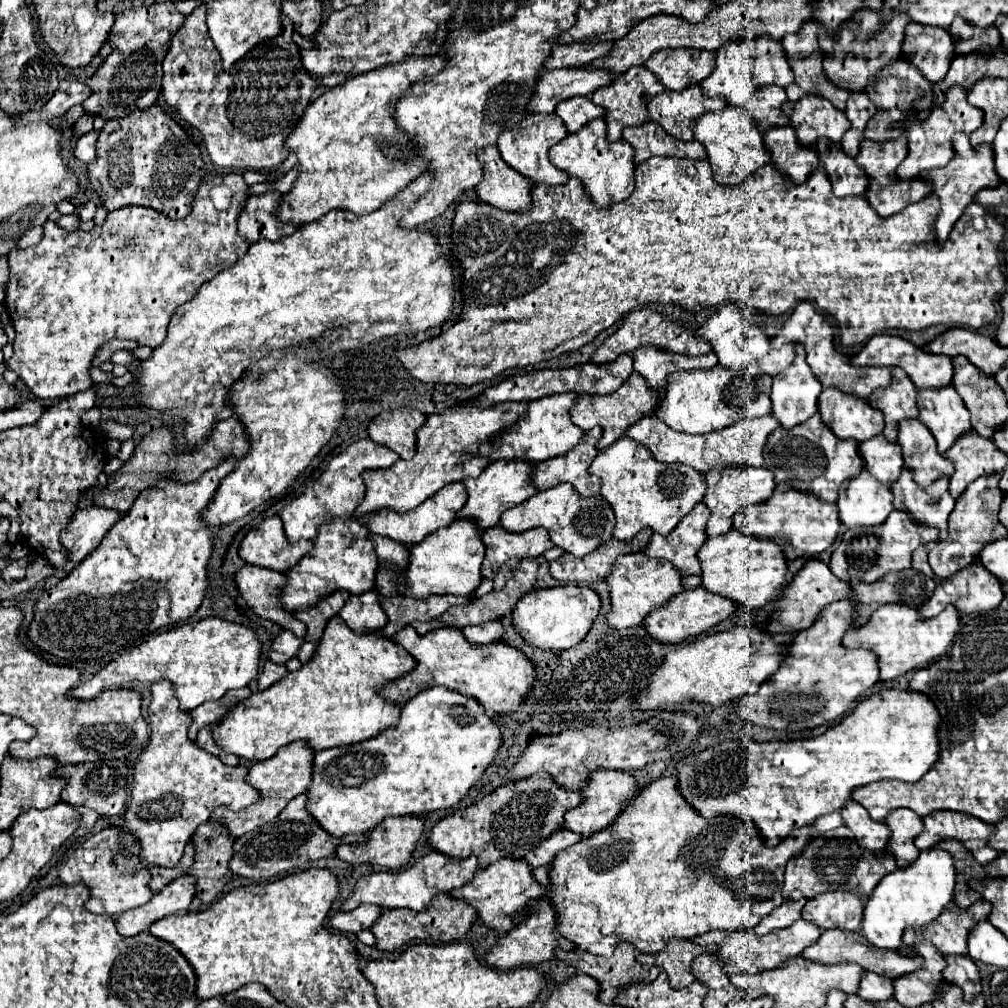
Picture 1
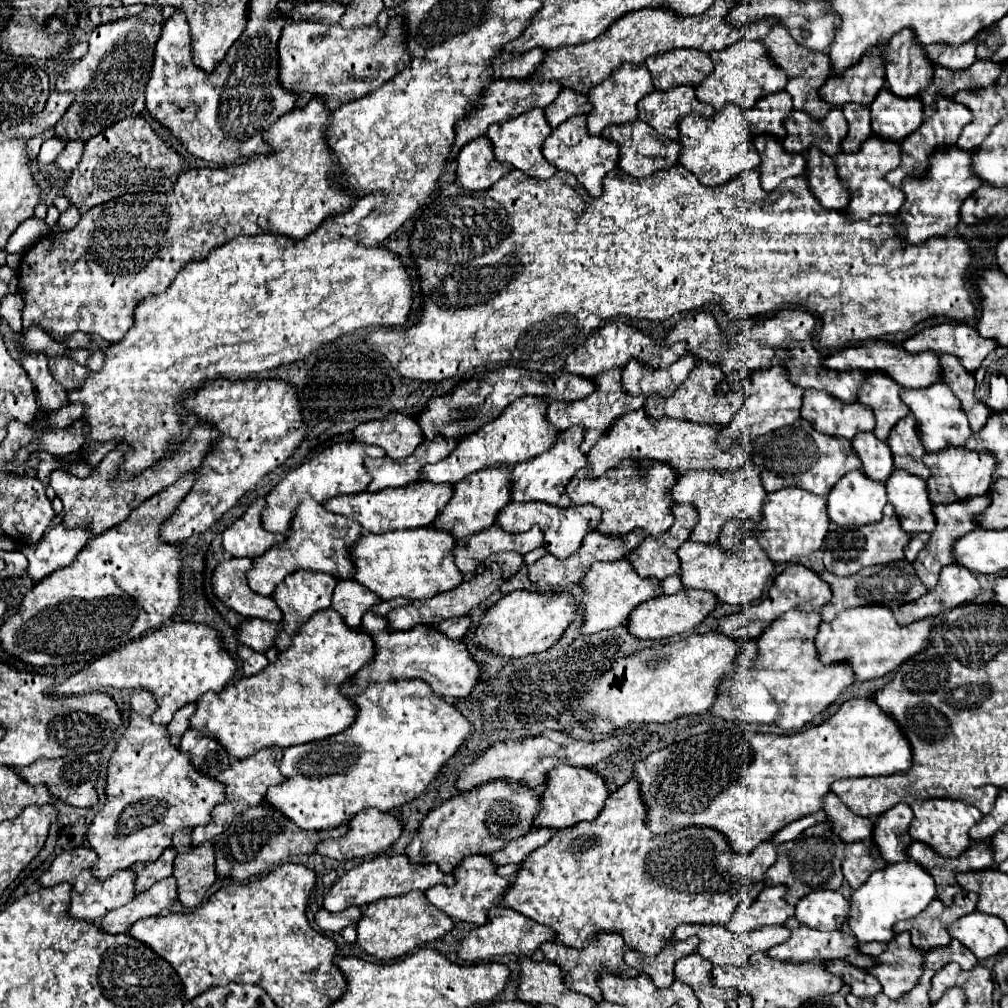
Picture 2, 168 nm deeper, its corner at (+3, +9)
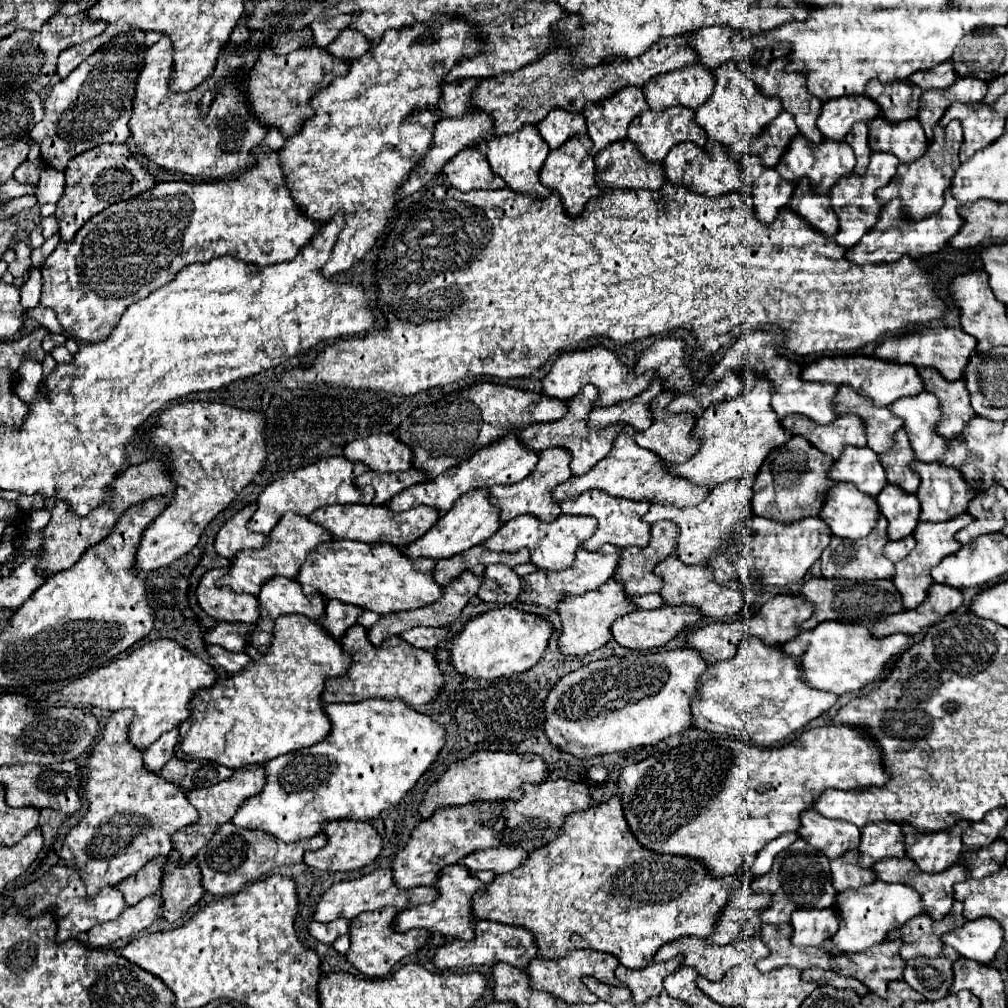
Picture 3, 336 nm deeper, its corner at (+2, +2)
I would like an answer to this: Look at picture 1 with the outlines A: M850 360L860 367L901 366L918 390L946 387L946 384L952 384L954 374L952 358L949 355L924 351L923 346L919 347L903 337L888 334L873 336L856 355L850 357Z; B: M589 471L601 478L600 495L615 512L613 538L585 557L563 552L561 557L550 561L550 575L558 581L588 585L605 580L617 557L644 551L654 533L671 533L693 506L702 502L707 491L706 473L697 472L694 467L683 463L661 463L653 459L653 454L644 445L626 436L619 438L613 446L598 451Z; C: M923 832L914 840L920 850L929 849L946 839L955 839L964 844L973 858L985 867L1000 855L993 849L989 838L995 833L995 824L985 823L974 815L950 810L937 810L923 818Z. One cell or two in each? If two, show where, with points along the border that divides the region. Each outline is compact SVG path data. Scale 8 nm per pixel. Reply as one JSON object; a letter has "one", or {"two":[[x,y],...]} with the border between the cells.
{"A":"one","B":{"two":[[654,532],[649,527],[643,527],[629,540],[613,538]]},"C":"one"}

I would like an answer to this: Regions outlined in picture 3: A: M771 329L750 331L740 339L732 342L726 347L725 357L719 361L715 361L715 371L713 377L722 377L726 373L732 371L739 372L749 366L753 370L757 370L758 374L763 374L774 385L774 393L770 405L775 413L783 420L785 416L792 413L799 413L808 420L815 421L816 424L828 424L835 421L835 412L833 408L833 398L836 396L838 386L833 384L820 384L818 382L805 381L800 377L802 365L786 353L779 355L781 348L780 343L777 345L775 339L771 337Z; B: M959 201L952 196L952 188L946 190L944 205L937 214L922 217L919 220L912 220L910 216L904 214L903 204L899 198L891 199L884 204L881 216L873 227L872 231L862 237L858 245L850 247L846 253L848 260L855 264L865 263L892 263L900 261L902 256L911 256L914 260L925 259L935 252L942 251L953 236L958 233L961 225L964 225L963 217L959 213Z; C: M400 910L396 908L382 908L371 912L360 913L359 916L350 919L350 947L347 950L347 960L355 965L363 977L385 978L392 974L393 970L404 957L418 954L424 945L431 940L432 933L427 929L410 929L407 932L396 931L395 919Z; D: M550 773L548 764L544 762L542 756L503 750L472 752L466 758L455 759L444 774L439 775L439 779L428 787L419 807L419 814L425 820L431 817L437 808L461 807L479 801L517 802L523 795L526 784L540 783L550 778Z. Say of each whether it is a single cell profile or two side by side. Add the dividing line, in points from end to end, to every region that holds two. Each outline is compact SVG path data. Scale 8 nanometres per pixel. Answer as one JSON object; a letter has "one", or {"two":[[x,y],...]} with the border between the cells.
{"A":"one","B":"one","C":"one","D":"one"}

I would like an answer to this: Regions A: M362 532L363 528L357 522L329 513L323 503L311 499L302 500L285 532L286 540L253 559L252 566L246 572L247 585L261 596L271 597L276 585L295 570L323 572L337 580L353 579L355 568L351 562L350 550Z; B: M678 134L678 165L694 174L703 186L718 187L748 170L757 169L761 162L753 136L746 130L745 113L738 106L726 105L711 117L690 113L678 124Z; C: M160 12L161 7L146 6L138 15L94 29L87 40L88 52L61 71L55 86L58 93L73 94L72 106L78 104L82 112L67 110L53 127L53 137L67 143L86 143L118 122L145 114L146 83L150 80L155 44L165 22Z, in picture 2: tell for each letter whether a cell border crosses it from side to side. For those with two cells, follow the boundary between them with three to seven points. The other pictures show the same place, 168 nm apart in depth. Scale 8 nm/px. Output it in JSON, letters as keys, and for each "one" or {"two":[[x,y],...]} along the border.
{"A":"one","B":"one","C":"one"}

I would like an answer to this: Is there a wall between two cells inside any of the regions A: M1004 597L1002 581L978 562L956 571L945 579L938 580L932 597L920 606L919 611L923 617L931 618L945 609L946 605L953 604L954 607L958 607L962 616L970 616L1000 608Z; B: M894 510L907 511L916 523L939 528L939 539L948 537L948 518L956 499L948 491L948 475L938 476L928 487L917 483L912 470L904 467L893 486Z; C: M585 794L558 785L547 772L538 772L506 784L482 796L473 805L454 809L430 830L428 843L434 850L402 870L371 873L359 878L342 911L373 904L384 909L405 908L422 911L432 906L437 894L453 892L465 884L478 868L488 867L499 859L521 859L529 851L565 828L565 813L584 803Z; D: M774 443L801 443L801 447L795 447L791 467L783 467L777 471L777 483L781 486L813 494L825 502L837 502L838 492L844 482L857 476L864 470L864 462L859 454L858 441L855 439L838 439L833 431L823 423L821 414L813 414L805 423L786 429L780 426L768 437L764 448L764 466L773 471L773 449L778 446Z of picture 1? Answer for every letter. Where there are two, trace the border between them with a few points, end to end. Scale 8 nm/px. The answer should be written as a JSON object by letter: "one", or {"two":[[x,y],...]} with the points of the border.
{"A":"one","B":"one","C":{"two":[[434,852],[438,851],[442,854],[458,858],[474,855],[477,858],[478,867]]},"D":"one"}

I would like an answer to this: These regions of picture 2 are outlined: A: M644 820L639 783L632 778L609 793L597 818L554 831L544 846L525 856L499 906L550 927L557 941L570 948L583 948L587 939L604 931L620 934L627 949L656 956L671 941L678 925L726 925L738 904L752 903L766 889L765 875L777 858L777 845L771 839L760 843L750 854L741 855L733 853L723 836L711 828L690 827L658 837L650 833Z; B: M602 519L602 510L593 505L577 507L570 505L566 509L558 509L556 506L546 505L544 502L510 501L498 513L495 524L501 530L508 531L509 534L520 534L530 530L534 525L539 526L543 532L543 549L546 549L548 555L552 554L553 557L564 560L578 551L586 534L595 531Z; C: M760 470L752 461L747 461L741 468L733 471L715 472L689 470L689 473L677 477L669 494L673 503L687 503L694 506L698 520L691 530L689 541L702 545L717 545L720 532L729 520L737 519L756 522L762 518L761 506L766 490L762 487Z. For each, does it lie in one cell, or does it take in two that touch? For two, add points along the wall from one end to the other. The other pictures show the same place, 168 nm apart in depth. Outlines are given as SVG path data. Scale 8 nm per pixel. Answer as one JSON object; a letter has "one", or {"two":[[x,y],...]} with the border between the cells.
{"A":"one","B":"one","C":"one"}

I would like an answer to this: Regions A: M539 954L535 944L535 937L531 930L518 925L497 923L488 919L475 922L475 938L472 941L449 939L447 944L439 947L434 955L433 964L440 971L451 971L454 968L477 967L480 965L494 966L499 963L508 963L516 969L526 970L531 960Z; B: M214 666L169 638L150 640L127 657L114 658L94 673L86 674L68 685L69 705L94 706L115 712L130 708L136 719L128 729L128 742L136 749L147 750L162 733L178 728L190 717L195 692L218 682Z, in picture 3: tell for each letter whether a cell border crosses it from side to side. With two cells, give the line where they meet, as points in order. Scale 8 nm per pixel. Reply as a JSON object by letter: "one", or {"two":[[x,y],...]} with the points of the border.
{"A":"one","B":"one"}

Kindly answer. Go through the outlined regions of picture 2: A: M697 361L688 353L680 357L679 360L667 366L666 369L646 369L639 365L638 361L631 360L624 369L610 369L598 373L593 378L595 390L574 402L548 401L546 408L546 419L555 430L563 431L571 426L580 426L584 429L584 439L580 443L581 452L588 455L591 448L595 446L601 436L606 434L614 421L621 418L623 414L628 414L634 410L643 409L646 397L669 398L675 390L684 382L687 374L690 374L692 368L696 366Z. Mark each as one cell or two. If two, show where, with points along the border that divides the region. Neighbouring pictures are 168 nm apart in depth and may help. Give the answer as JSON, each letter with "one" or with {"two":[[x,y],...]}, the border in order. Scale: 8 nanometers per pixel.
{"A":{"two":[[622,369],[621,387],[631,395],[642,394],[645,397]]}}

